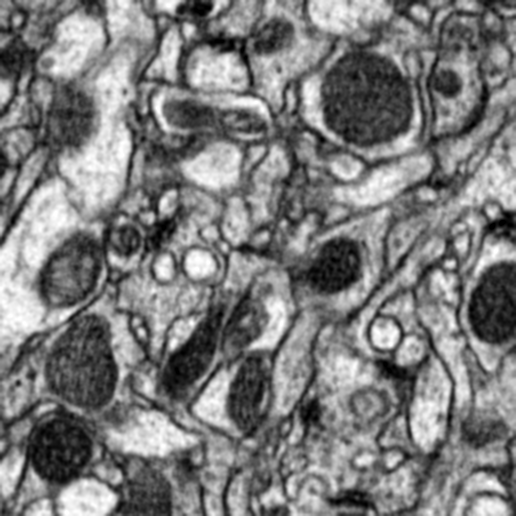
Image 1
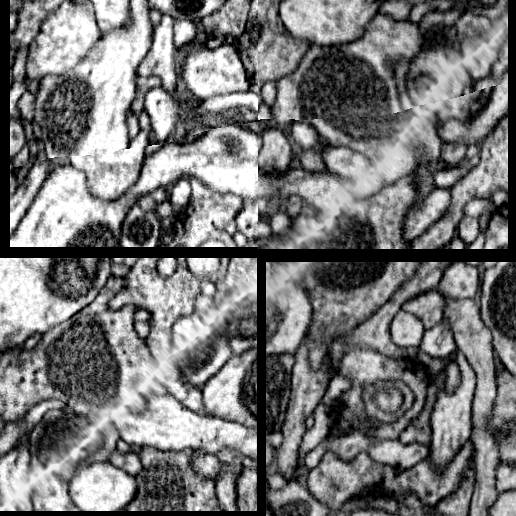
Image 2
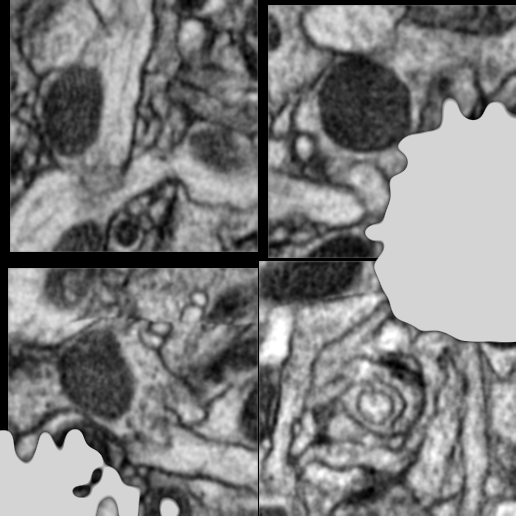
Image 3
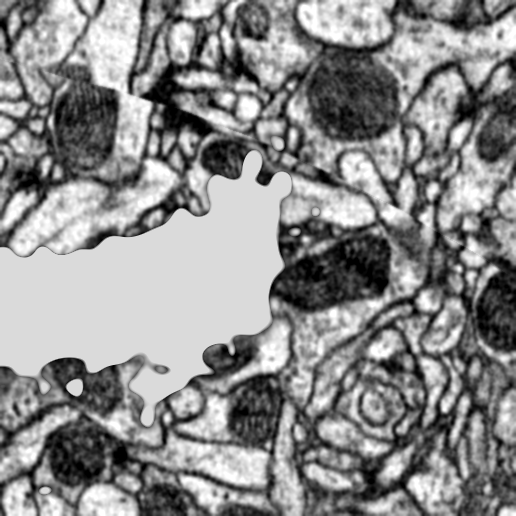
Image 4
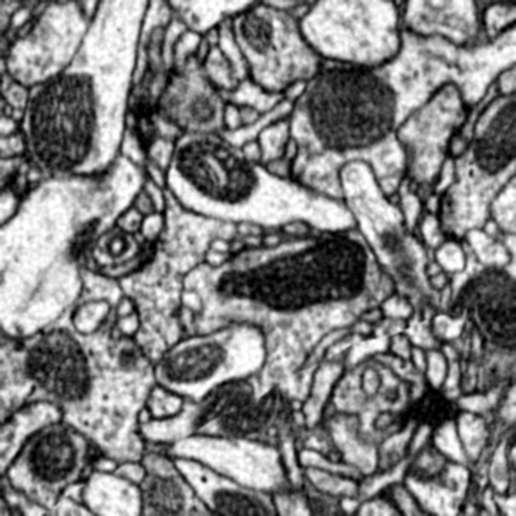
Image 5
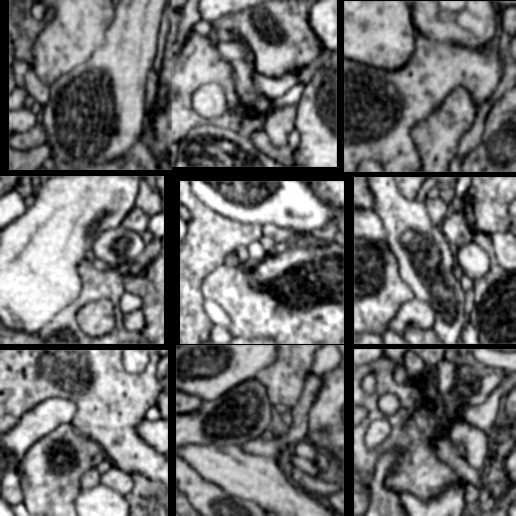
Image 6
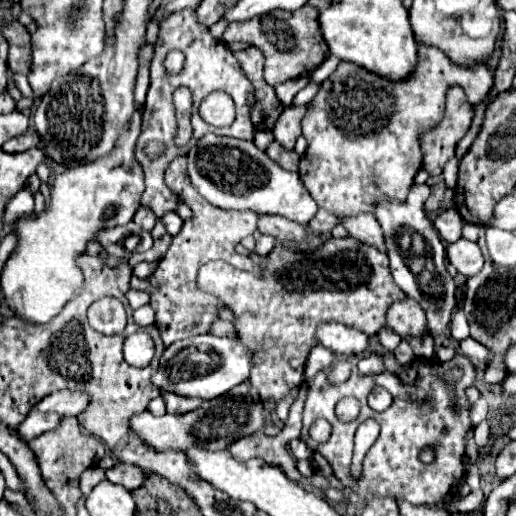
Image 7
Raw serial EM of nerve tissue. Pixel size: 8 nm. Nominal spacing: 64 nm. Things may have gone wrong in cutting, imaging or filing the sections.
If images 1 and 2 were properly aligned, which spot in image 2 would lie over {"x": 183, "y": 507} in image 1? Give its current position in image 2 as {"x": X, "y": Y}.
{"x": 197, "y": 494}

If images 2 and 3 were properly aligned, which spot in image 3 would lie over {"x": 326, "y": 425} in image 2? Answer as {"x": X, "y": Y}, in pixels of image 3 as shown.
{"x": 315, "y": 431}

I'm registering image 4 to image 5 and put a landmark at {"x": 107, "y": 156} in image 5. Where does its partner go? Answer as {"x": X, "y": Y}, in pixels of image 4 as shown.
{"x": 131, "y": 156}

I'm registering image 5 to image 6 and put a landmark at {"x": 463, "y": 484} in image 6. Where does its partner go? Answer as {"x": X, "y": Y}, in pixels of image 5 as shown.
{"x": 466, "y": 475}

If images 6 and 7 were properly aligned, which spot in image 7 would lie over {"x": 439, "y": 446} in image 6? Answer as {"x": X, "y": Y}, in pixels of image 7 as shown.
{"x": 430, "y": 442}

